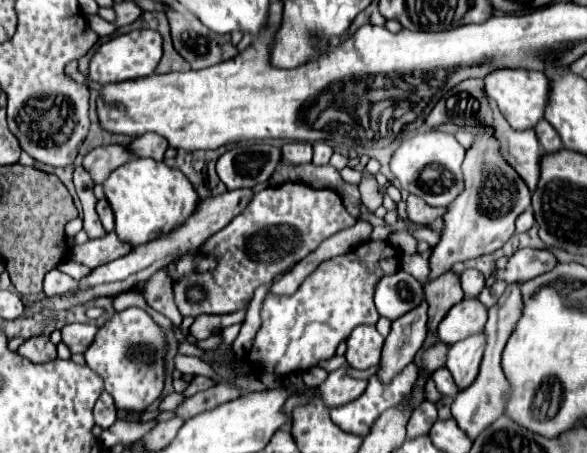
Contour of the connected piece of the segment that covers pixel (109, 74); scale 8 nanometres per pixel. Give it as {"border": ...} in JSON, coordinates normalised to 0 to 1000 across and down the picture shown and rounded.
{"border":[[[221,68],[201,82],[191,82],[187,91],[174,95],[164,117],[153,130],[153,179],[167,188],[184,183],[208,183],[215,174],[235,174],[252,170],[262,161],[269,135],[276,126],[276,82],[269,68]]]}

